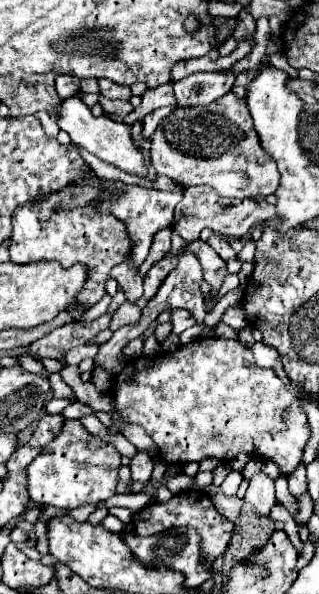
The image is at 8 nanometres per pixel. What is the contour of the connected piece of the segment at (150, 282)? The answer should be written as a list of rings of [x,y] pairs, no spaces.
[[[170,256],[170,258],[164,258],[150,268],[150,272],[144,278],[144,298],[146,300],[152,300],[152,296],[158,292],[164,278],[170,274],[170,270],[176,268],[176,260],[178,260],[176,256]]]

